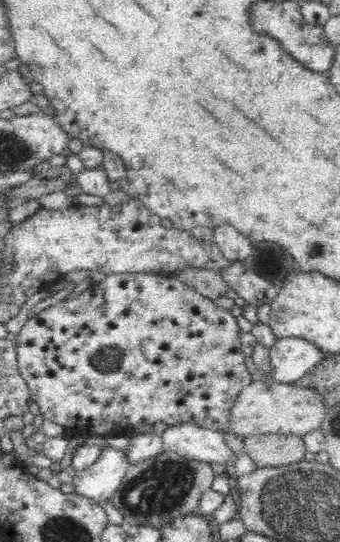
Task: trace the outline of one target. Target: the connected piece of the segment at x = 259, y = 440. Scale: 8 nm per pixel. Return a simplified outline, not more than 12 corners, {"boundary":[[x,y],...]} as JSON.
{"boundary":[[252,435],[244,452],[256,467],[304,461],[306,445],[292,435]]}

